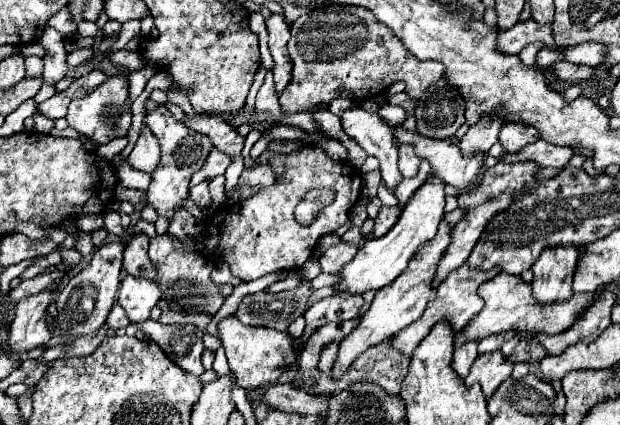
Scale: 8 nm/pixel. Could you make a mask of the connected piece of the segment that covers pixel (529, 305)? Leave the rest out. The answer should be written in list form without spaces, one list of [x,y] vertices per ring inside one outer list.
[[[499,273],[493,279],[481,283],[479,297],[485,301],[483,309],[467,323],[467,327],[463,327],[463,331],[459,331],[455,335],[453,347],[461,347],[467,341],[479,341],[493,333],[505,333],[509,329],[517,331],[517,333],[527,333],[527,335],[539,335],[539,333],[557,335],[561,331],[569,329],[575,323],[575,319],[579,317],[579,313],[583,311],[583,307],[591,301],[591,293],[573,293],[573,297],[567,301],[539,305],[539,303],[535,303],[535,299],[531,295],[531,285],[527,285],[521,277],[507,275],[507,273]]]

